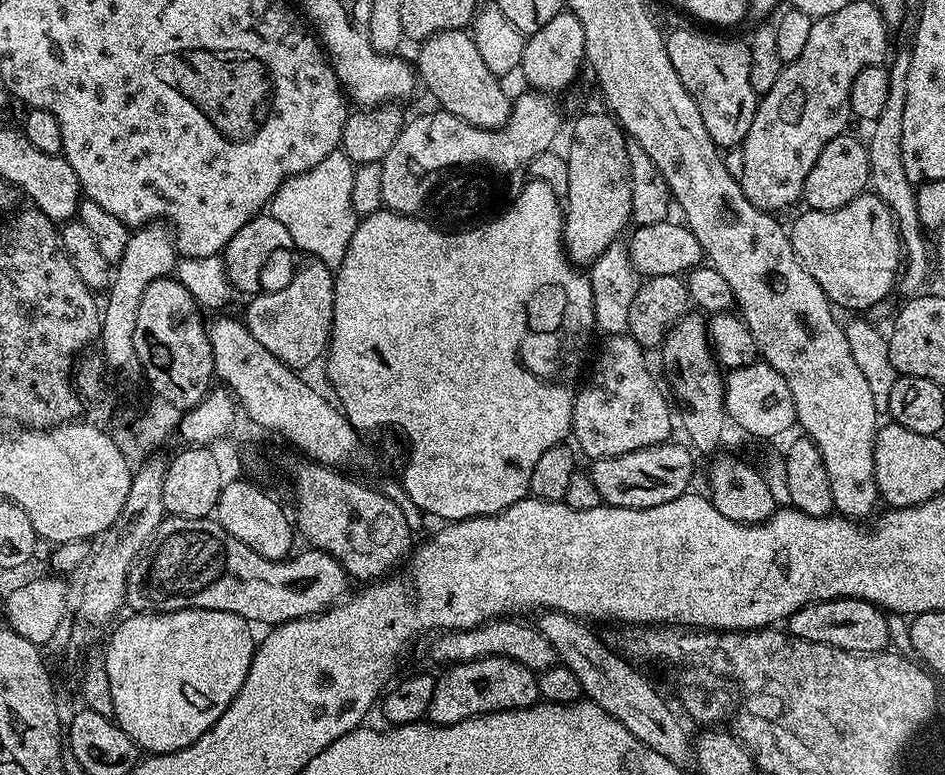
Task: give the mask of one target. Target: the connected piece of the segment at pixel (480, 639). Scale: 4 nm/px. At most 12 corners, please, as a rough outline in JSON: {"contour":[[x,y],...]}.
{"contour":[[497,618],[435,637],[444,662],[505,656],[534,673],[557,663],[539,627]]}

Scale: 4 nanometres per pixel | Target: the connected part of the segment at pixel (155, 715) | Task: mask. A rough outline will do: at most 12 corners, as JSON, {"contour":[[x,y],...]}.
{"contour":[[222,610],[128,614],[112,716],[148,754],[198,742],[250,670]]}

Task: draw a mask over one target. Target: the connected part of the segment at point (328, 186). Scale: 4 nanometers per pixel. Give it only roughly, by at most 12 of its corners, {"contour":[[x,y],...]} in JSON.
{"contour":[[332,152],[270,201],[293,245],[339,266],[354,238],[352,159]]}

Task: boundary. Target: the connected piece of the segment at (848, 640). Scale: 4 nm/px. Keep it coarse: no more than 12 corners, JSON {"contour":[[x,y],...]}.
{"contour":[[820,600],[788,617],[797,640],[847,652],[889,647],[869,600]]}

